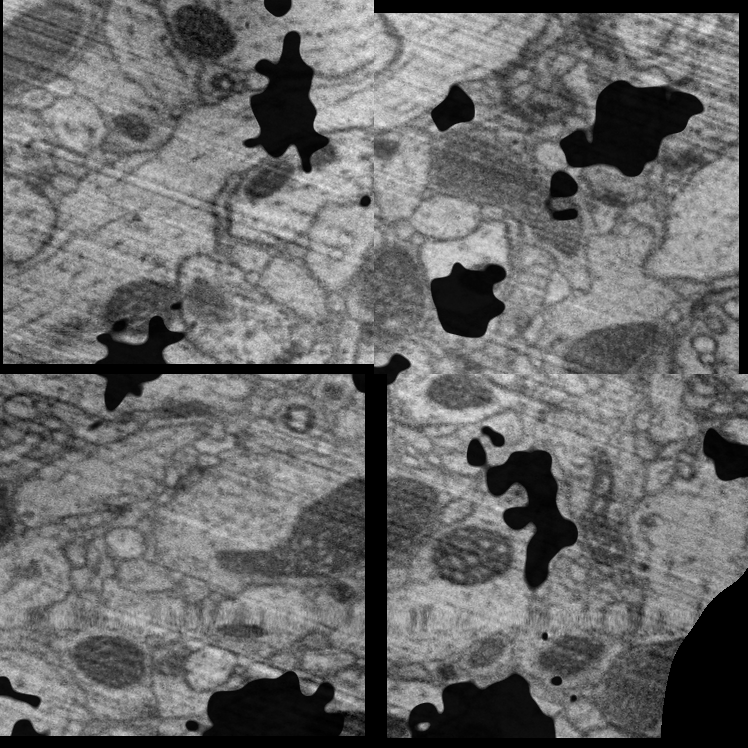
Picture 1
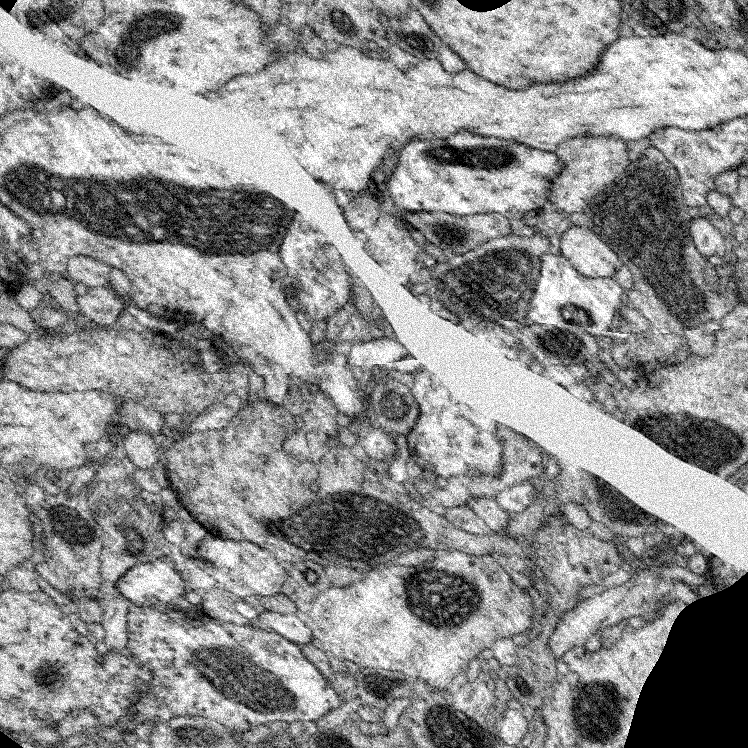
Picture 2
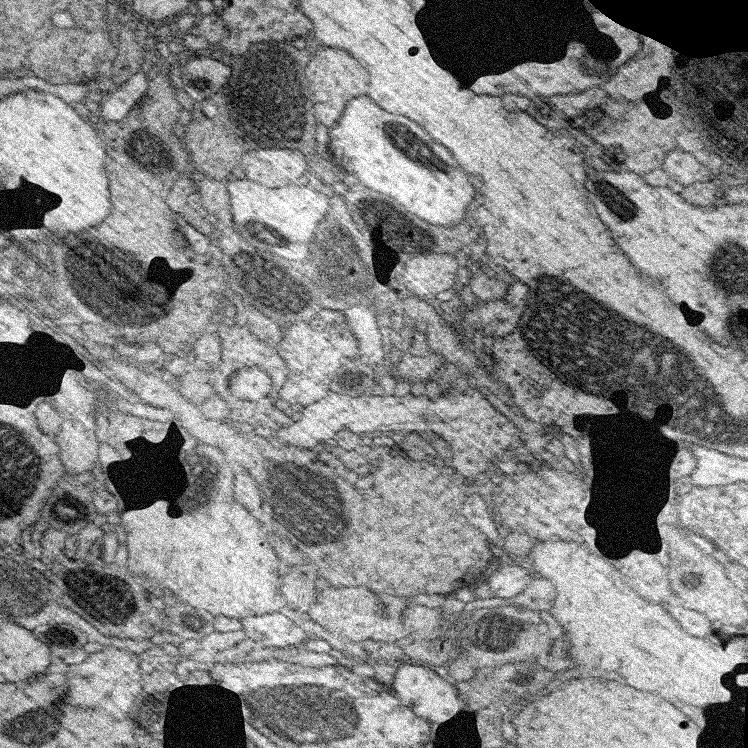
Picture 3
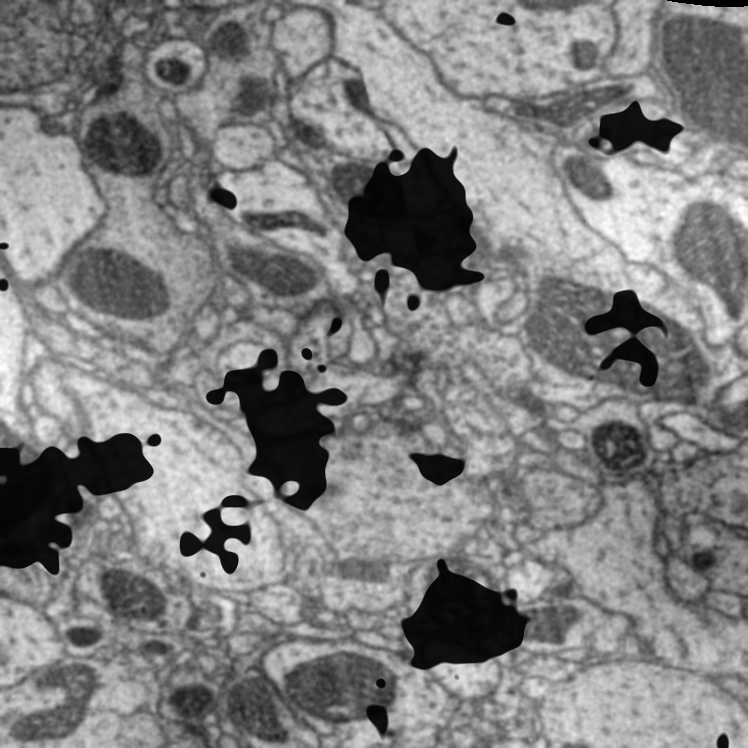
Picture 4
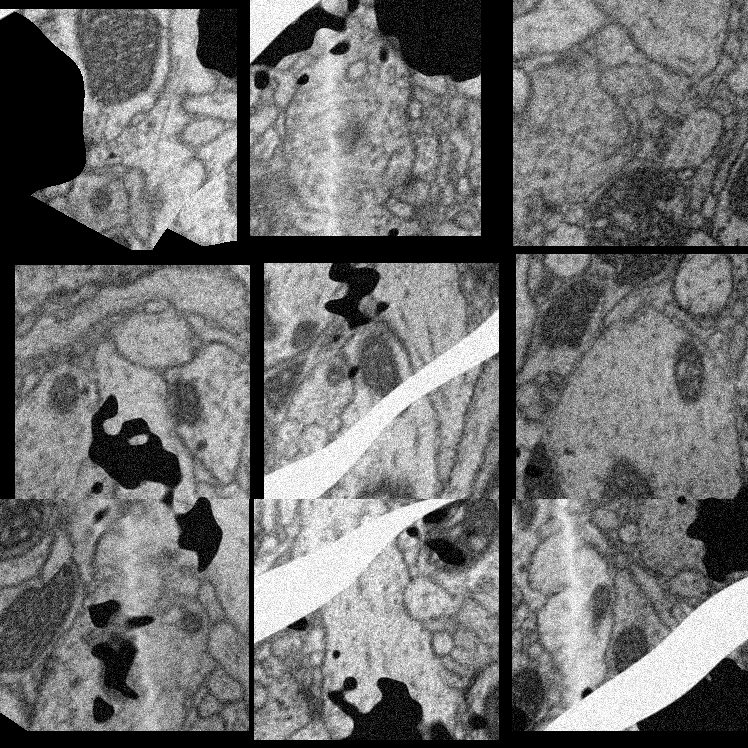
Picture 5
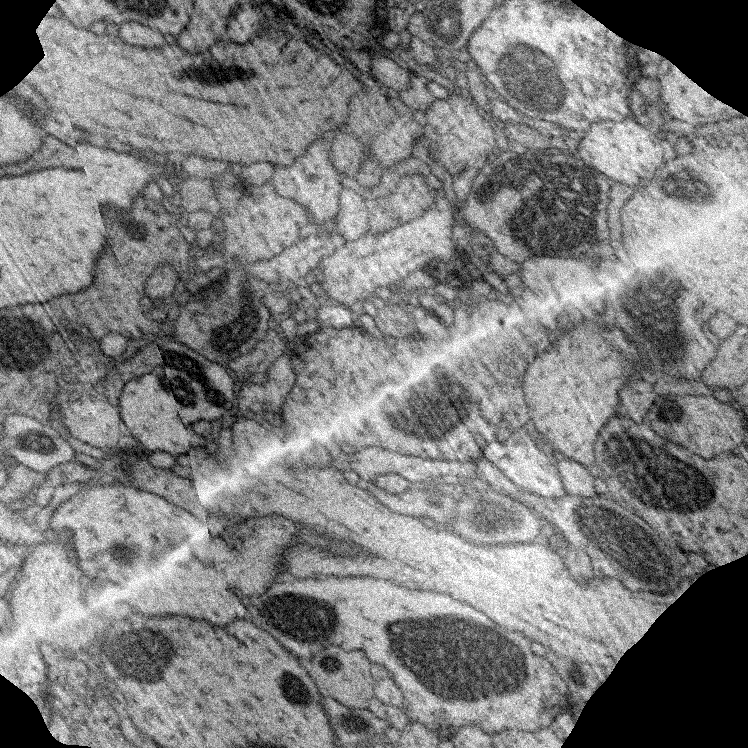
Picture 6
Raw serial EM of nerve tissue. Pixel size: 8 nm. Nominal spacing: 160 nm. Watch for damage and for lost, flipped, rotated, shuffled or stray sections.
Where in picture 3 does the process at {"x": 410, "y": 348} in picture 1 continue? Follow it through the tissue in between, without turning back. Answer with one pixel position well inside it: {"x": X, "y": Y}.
{"x": 314, "y": 349}

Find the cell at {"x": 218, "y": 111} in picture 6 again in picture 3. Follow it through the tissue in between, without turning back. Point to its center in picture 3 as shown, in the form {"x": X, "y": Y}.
{"x": 184, "y": 532}

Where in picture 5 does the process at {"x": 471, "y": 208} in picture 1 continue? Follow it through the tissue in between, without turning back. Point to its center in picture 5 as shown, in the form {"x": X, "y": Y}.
{"x": 557, "y": 560}

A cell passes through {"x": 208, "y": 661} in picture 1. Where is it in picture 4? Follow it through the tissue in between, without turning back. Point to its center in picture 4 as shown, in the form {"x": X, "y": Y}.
{"x": 469, "y": 675}

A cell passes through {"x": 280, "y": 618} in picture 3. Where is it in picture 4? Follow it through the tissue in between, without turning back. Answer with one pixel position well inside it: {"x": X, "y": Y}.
{"x": 281, "y": 604}

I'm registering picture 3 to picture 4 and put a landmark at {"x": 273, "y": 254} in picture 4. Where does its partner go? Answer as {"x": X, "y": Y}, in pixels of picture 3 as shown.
{"x": 290, "y": 278}

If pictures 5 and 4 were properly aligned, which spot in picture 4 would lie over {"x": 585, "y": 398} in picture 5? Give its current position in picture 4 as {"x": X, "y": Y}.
{"x": 647, "y": 679}

